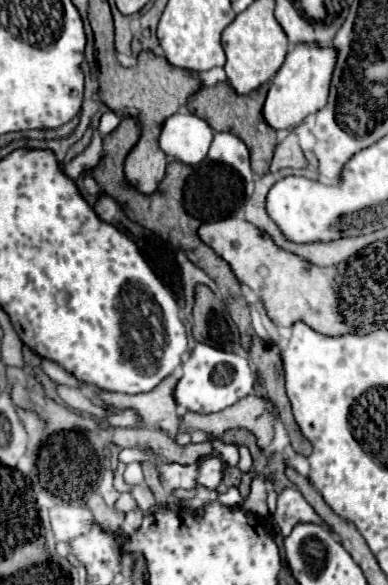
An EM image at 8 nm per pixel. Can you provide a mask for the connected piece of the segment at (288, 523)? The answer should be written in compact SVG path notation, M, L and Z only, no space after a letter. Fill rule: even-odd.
M296 486L286 488L286 490L280 492L278 506L276 506L276 512L274 512L274 520L280 526L284 536L288 536L298 522L318 522L318 524L324 524L322 518L304 500L304 496L298 492Z

